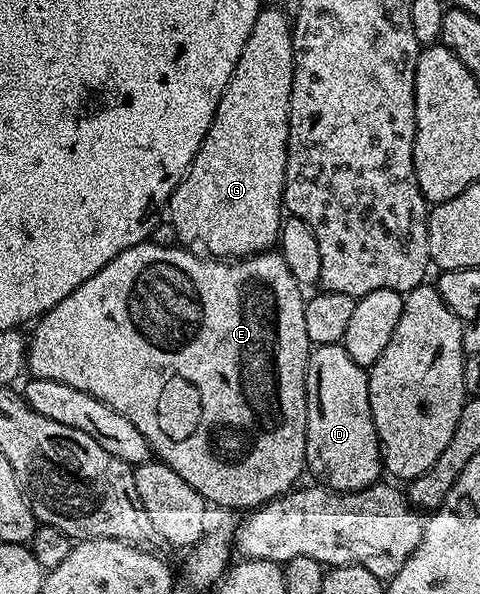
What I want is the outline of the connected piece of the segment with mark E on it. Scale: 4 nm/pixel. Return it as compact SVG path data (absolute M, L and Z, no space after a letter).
M154 243L134 245L121 251L121 255L105 263L97 275L85 279L81 287L65 295L57 307L34 322L35 330L29 333L25 365L31 377L53 379L77 387L77 391L101 399L101 403L113 407L113 411L121 411L121 415L145 435L152 454L162 464L177 471L204 501L223 509L254 511L276 497L290 493L300 484L299 476L307 469L307 364L313 346L305 332L305 293L297 279L293 279L289 267L285 267L285 259L278 251L253 253L246 259L212 259L207 255L199 258L191 253L194 252L187 247Z

